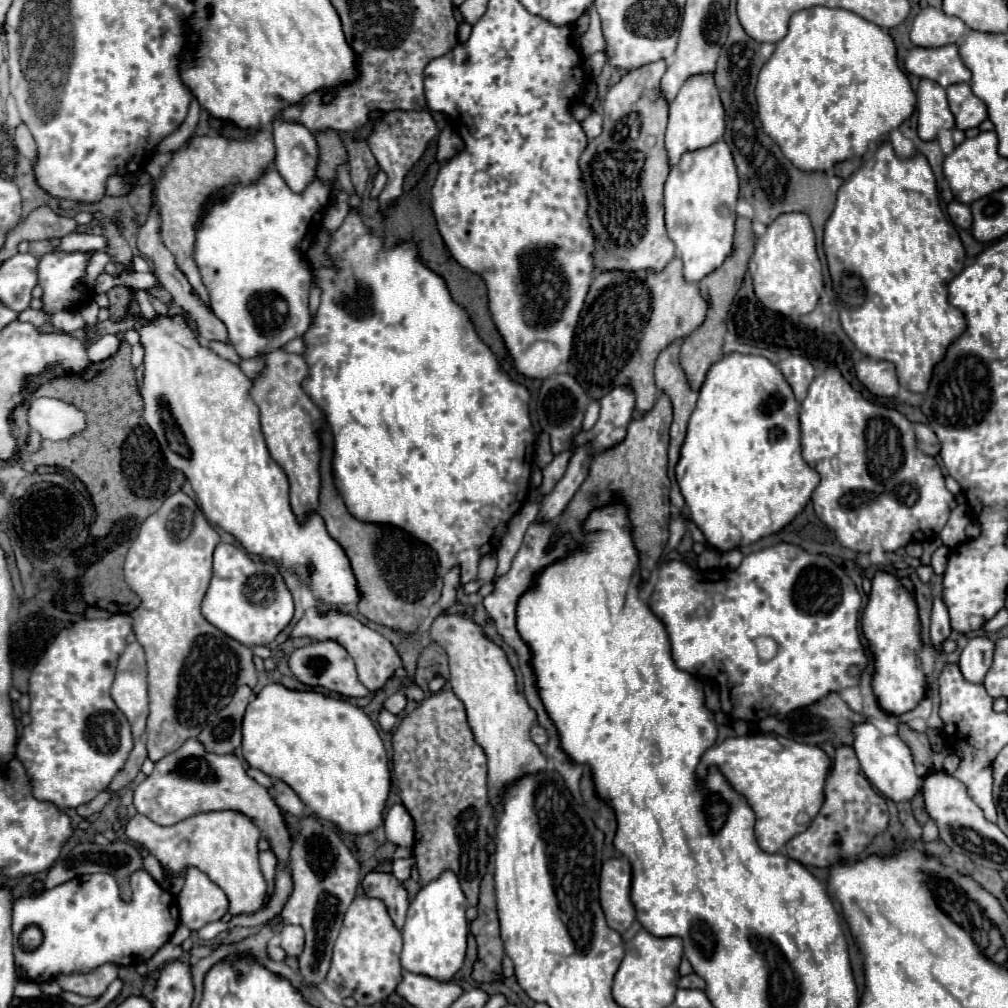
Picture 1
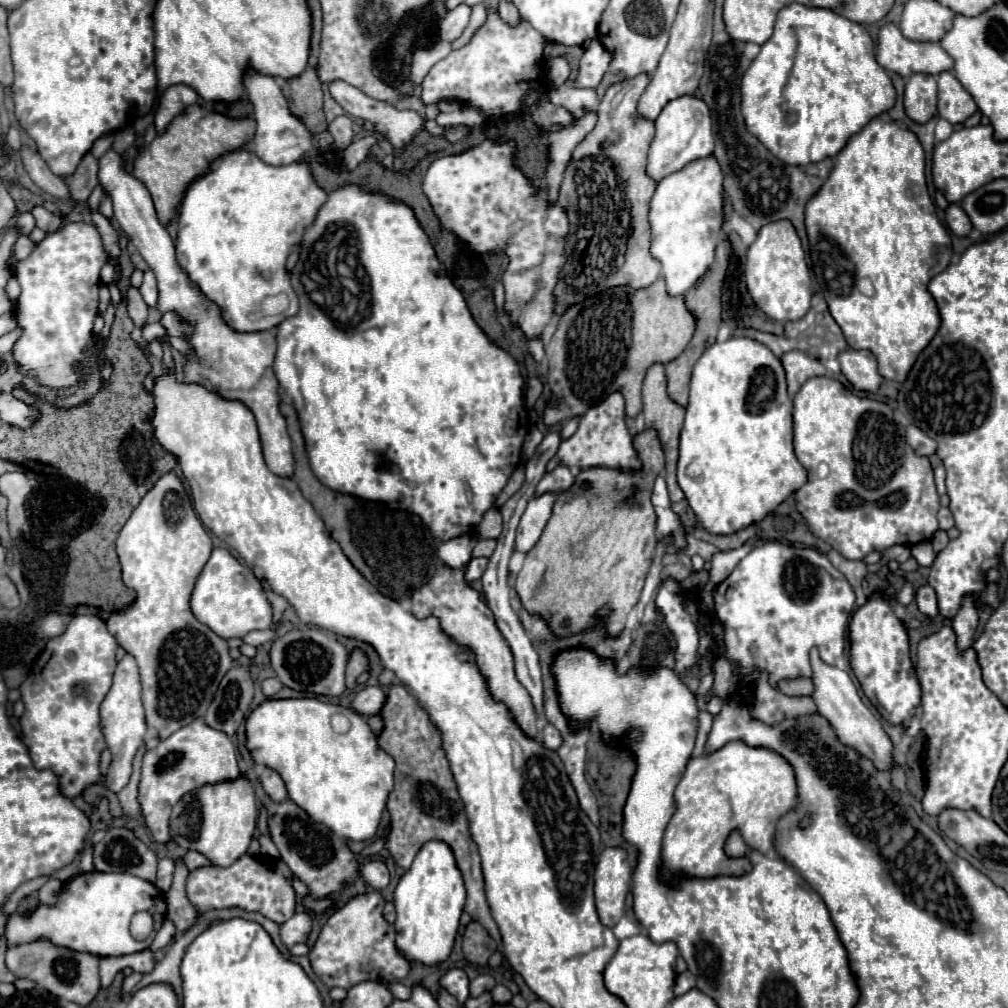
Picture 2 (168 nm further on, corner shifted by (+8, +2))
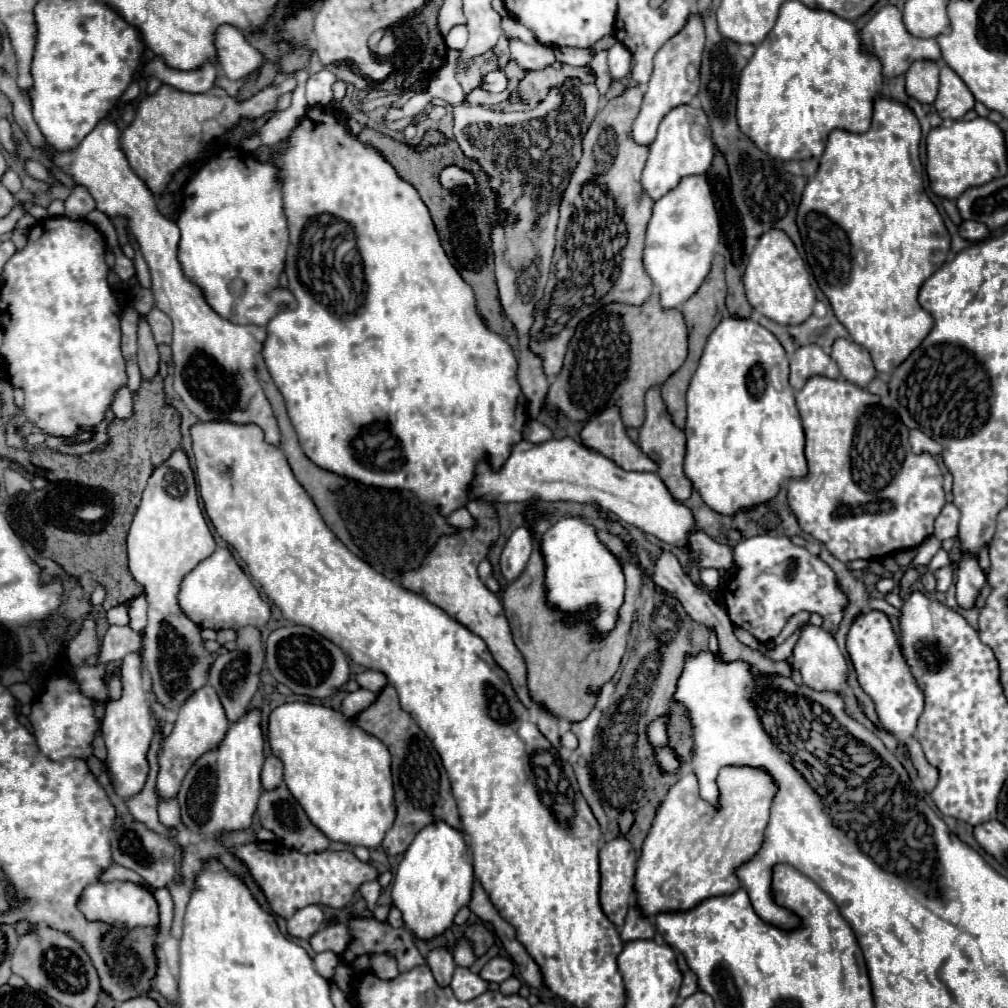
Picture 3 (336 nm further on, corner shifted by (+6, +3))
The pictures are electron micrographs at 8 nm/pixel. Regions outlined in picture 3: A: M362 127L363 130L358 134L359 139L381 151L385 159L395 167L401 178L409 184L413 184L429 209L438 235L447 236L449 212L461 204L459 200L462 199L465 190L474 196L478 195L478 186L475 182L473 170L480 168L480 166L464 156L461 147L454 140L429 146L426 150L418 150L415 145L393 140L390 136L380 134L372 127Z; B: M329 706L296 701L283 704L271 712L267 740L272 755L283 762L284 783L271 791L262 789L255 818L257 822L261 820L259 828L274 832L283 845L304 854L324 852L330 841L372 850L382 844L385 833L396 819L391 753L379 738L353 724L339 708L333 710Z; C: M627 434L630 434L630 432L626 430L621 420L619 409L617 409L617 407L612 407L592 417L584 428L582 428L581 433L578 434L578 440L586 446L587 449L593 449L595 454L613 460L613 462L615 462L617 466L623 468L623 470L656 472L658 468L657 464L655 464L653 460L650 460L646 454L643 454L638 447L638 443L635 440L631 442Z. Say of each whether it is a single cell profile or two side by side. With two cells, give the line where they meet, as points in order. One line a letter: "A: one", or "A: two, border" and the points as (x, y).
A: two, border (472, 173), (451, 164), (439, 173), (439, 182), (446, 189), (457, 186), (465, 189)
B: two, border (284, 783), (308, 819), (330, 840)
C: one

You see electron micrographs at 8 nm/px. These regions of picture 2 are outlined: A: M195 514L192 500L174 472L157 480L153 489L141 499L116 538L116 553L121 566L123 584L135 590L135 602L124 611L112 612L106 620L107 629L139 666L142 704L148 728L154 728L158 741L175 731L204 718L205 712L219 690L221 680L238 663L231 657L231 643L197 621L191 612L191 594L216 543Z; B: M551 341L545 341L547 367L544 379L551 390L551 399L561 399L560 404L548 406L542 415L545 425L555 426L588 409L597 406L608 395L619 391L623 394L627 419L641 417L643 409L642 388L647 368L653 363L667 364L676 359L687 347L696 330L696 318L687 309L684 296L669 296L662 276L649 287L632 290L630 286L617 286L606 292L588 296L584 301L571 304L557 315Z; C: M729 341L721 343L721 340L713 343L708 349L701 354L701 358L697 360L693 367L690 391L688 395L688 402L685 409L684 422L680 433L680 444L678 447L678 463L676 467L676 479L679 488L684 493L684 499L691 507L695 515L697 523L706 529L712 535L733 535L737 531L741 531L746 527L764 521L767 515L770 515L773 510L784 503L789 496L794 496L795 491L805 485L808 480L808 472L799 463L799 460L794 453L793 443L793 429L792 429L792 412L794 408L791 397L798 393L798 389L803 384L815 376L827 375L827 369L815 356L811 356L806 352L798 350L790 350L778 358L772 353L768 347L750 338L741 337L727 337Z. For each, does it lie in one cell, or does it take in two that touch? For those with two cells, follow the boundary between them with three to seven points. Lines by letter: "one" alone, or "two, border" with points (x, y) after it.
A: one
B: one
C: two, border (780, 358), (780, 365), (785, 375), (787, 394), (790, 397)

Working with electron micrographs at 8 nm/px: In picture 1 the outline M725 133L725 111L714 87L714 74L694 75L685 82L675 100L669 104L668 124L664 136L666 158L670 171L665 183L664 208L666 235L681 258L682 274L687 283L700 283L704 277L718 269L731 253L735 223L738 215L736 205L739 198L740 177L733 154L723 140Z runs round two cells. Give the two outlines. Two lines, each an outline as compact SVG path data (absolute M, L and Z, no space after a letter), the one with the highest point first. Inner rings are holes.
M714 74L694 75L681 86L677 97L669 104L668 124L664 136L669 166L679 164L688 152L704 150L704 147L722 141L724 133L725 111L717 87L714 87Z
M725 140L704 150L688 152L679 164L670 166L664 188L666 235L673 242L676 256L681 258L687 283L700 283L731 253L738 218L739 183L733 154Z

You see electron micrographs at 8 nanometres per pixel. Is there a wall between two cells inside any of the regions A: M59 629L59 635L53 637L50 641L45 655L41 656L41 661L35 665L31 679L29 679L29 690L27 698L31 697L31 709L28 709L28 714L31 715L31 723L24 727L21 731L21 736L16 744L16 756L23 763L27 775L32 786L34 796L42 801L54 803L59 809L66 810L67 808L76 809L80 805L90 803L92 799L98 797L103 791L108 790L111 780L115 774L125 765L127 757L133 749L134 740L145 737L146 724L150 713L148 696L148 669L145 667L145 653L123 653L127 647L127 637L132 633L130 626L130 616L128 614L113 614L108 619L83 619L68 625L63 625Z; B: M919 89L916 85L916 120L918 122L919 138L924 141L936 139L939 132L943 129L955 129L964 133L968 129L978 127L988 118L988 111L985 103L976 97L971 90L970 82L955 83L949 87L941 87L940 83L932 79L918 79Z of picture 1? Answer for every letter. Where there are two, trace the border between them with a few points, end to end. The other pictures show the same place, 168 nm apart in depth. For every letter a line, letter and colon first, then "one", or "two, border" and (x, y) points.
A: two, border (123, 653), (117, 659), (109, 693), (114, 704), (128, 722), (133, 740)
B: two, border (946, 88), (947, 103), (954, 118), (955, 128)

